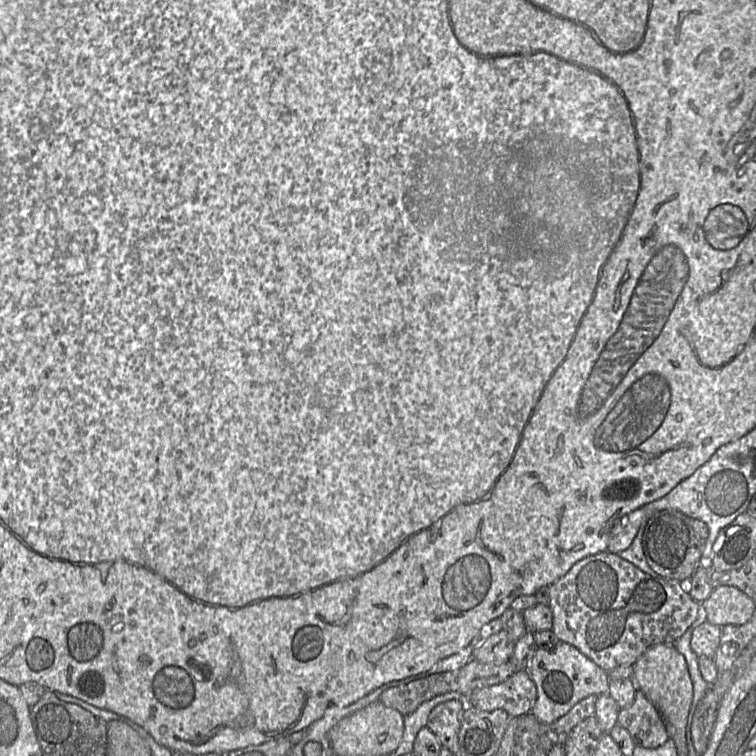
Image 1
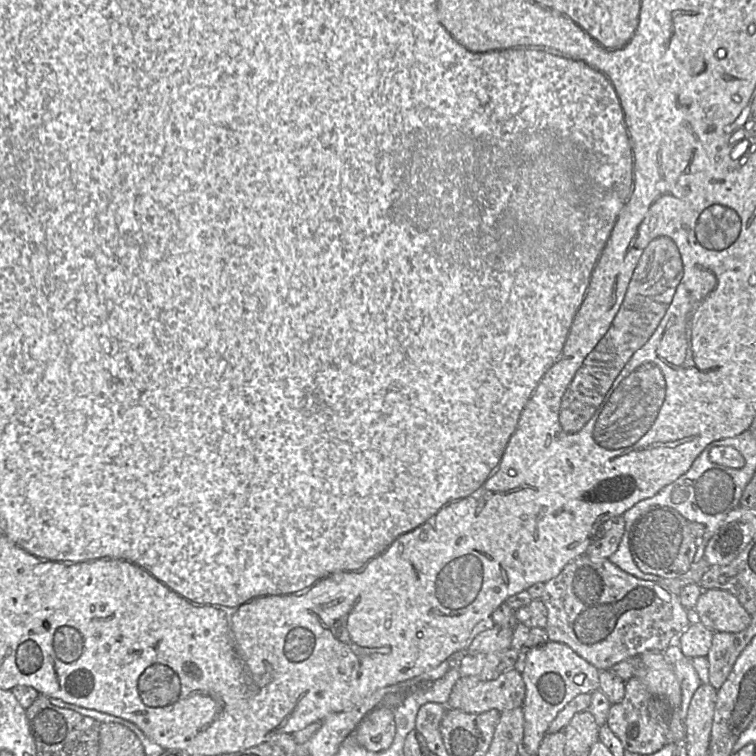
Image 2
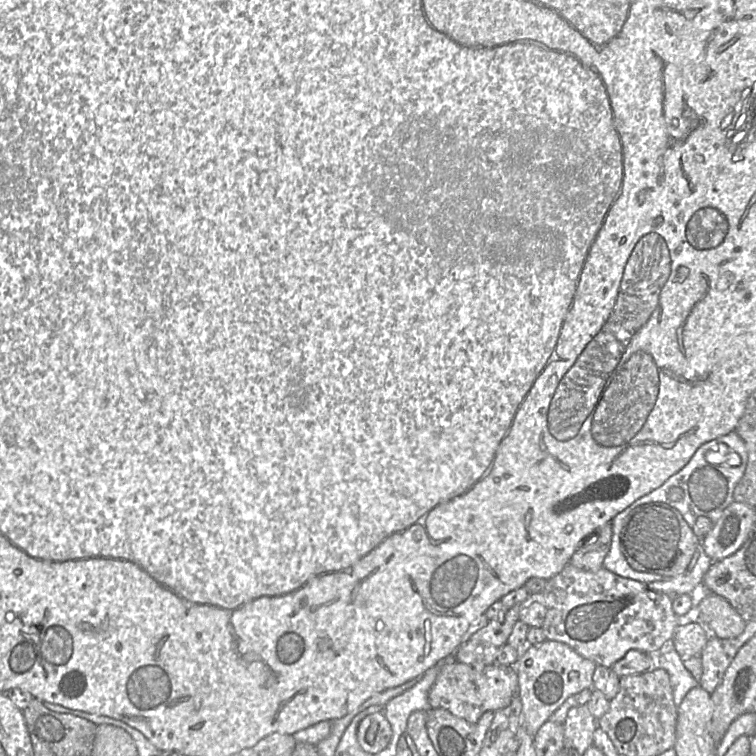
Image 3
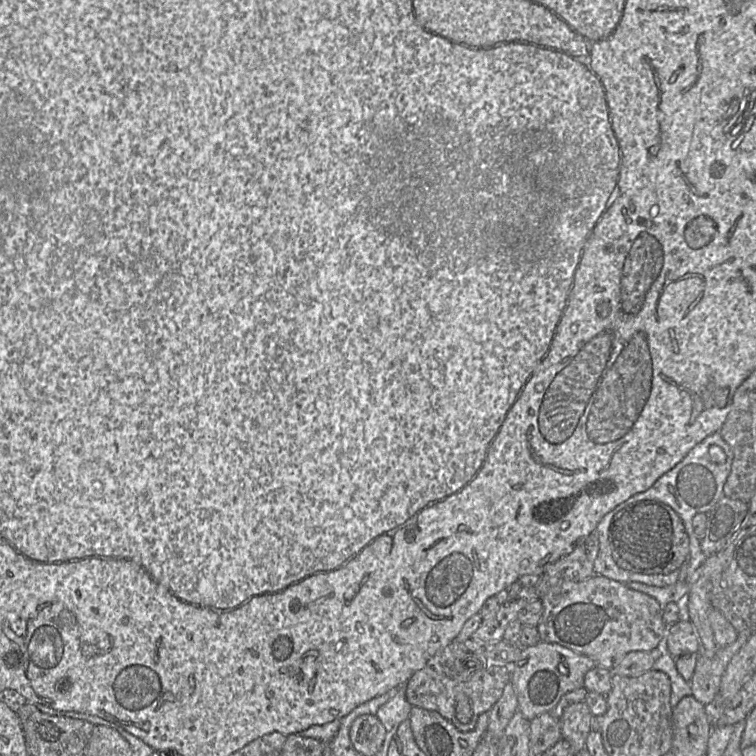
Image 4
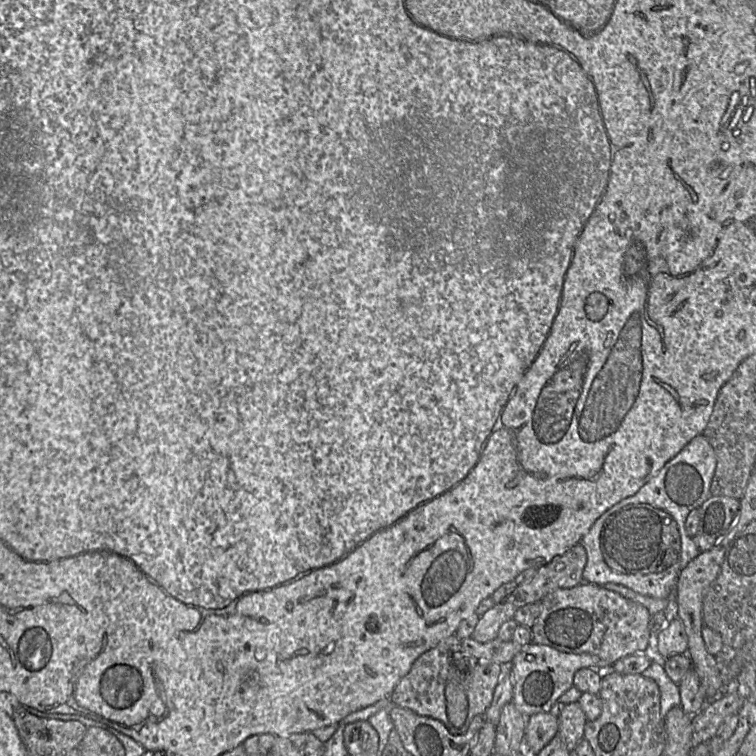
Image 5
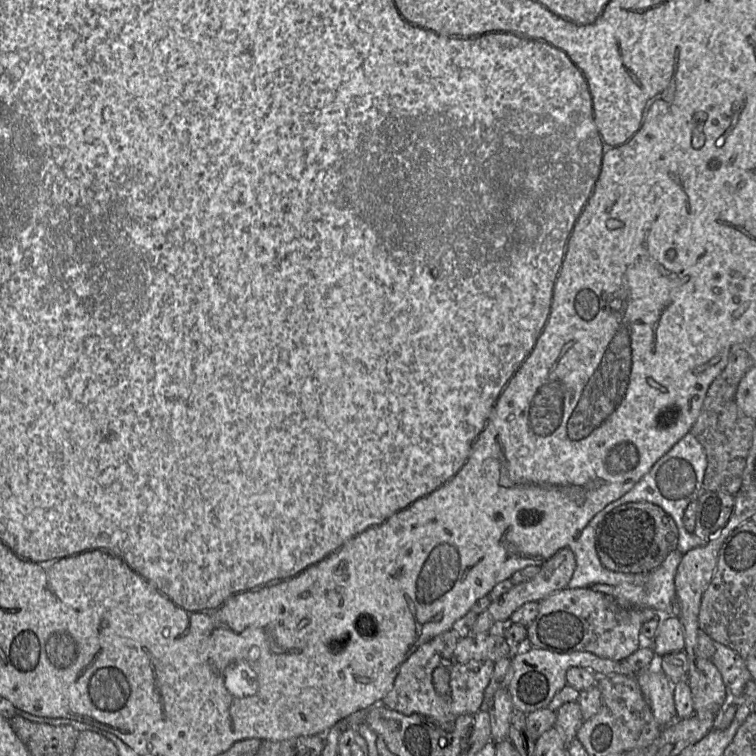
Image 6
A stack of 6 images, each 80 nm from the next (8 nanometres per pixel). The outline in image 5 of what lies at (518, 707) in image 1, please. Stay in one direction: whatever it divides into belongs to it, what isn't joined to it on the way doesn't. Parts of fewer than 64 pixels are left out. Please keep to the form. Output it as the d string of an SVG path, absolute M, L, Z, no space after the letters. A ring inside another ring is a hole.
M453 634L421 654L393 689L391 704L439 720L452 735L465 734L473 718L491 704L501 665L459 650L460 639Z

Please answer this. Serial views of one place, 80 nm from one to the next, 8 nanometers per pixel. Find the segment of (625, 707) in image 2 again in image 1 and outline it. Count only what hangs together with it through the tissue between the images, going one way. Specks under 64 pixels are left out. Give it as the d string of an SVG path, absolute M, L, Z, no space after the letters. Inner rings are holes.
M639 689L633 704L620 709L617 724L629 732L635 745L639 747L658 748L669 739L662 715Z

